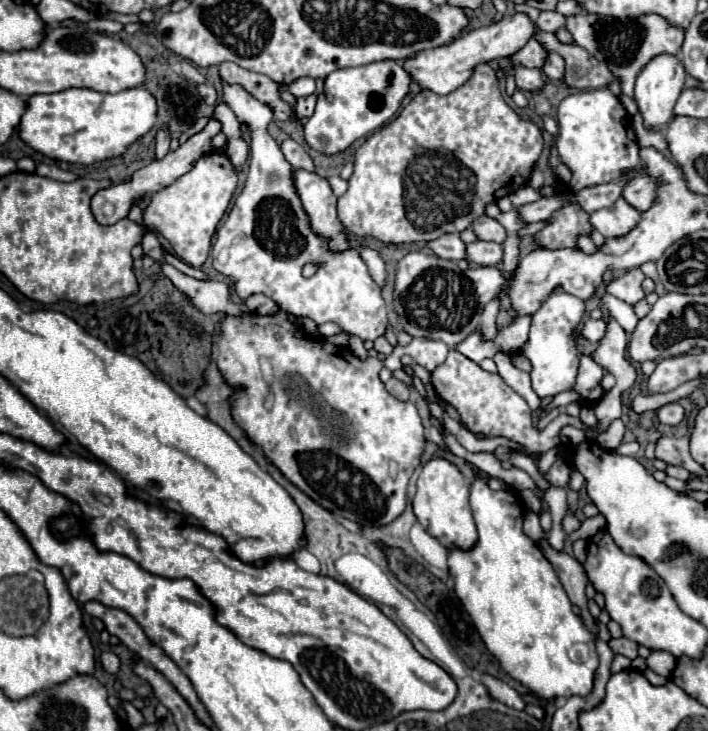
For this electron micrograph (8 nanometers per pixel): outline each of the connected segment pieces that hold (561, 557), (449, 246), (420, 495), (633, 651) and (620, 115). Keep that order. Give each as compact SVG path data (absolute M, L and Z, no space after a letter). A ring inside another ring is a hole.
M541 540L539 546L541 546L545 558L553 564L553 568L555 568L555 572L557 572L557 576L559 576L559 580L561 580L561 584L563 584L567 596L569 596L569 600L571 600L575 606L579 606L581 618L583 618L585 626L597 636L597 622L595 622L595 618L593 618L591 612L589 612L589 608L587 608L587 596L585 596L587 574L585 574L581 562L577 562L575 558L571 558L571 556L565 554L565 552L555 552L555 550L551 550L545 540Z
M445 234L433 242L429 242L429 248L445 260L467 260L465 258L465 242L459 238L459 234Z
M433 456L421 468L415 486L417 486L417 492L413 498L413 512L419 524L431 536L439 538L439 542L445 548L459 546L463 550L469 550L477 540L477 530L475 530L475 522L471 516L471 508L469 508L469 484L465 484L461 470L447 458Z
M619 638L619 640L609 640L609 646L613 648L615 654L623 654L629 660L637 658L637 644L629 638Z
M607 88L585 90L569 96L559 106L559 136L557 150L561 162L571 170L571 190L581 190L595 184L605 184L621 176L625 170L635 168L639 158L637 138L633 134L631 116L623 108L617 96ZM627 116L627 126L625 126Z

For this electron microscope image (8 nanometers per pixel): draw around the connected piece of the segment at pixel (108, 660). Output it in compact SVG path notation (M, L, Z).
M103 652L99 660L101 660L103 670L109 672L109 674L117 674L117 672L121 670L121 666L119 666L119 658L117 658L113 652Z

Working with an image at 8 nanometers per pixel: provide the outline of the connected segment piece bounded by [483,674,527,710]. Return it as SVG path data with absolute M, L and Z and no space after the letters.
M483 676L483 684L487 686L487 690L491 692L491 696L503 704L507 704L509 708L515 708L515 710L525 710L527 702L521 698L521 694L517 690L513 690L511 686L507 686L503 680L499 678L493 678L493 676Z

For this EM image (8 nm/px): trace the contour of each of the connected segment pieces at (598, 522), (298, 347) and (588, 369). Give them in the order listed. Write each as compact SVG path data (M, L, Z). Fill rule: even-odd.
M599 514L599 516L595 516L595 518L587 518L577 532L579 532L581 538L591 538L591 536L597 534L603 526L605 526L605 518Z
M279 310L273 316L243 314L221 318L221 340L217 366L225 380L245 390L233 398L233 418L245 434L271 458L279 472L313 498L323 508L357 524L385 526L393 522L407 504L407 484L419 466L425 434L411 402L393 398L379 380L379 370L391 361L401 367L401 357L411 356L419 366L433 372L447 358L447 344L431 338L413 338L406 347L396 346L384 361L378 358L359 360L347 348L331 346L325 338L309 338L301 328L287 320L287 312Z
M581 354L581 366L573 390L583 398L583 404L597 406L601 402L601 398L605 396L601 380L603 380L603 368L591 356Z

